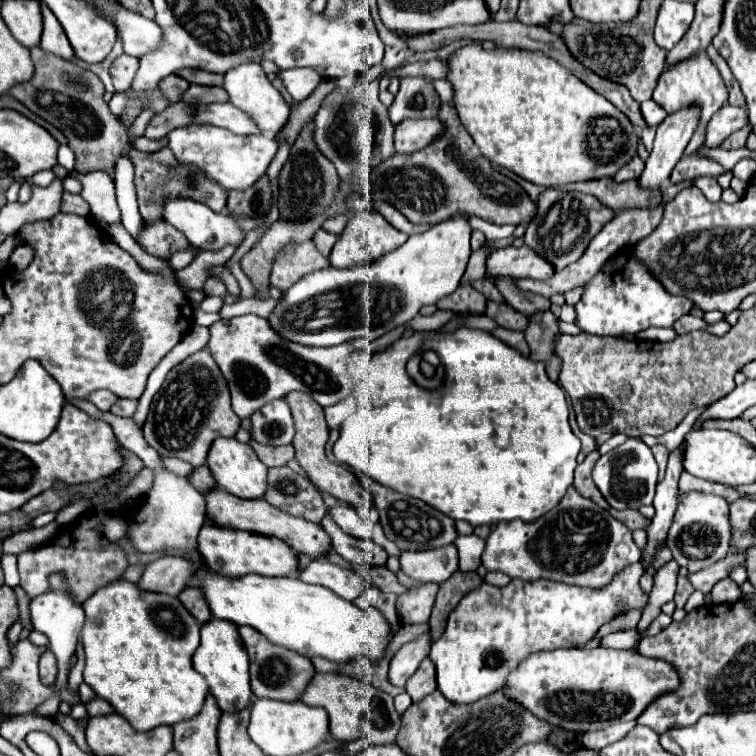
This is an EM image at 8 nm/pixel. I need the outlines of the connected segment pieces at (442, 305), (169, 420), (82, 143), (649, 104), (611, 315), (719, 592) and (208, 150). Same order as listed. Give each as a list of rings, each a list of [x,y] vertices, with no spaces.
[[[458,286],[454,294],[442,298],[436,306],[440,310],[450,310],[454,314],[484,314],[486,298],[472,286]]]
[[[202,348],[200,352],[188,356],[182,364],[174,366],[162,390],[154,394],[146,424],[144,424],[144,438],[146,442],[156,448],[162,456],[174,456],[194,466],[204,466],[208,450],[212,442],[220,436],[232,438],[240,428],[240,418],[234,414],[230,406],[230,390],[228,384],[212,360],[210,352]]]
[[[40,46],[30,50],[36,74],[30,82],[16,84],[8,94],[20,100],[28,110],[34,110],[40,118],[54,124],[62,130],[68,138],[68,146],[76,154],[76,170],[78,172],[92,172],[92,170],[106,170],[108,166],[116,164],[116,158],[128,150],[128,142],[124,136],[124,126],[118,122],[116,116],[110,114],[108,104],[102,100],[104,84],[102,80],[72,60],[56,58]]]
[[[646,100],[640,104],[642,108],[642,114],[644,114],[644,120],[648,122],[648,126],[658,126],[668,114],[662,110],[662,106],[656,106],[654,100]]]
[[[632,250],[612,256],[606,266],[584,284],[580,302],[576,304],[576,326],[588,334],[598,336],[618,336],[618,334],[636,334],[650,326],[670,328],[680,316],[692,310],[694,302],[684,296],[672,296],[664,290],[662,282],[642,264]]]
[[[724,578],[712,588],[712,602],[714,604],[732,604],[732,602],[740,600],[740,596],[742,596],[742,590],[732,578]]]
[[[184,126],[168,134],[168,148],[174,152],[176,160],[182,164],[200,166],[212,180],[230,190],[250,188],[262,174],[266,174],[268,164],[276,156],[278,142],[264,134],[238,136],[226,128],[216,126]]]

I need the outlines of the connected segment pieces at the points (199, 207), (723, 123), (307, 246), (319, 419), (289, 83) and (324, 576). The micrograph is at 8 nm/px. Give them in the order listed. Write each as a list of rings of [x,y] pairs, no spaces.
[[[166,198],[162,204],[162,218],[170,226],[180,230],[188,238],[188,242],[200,250],[220,250],[228,244],[240,244],[244,240],[244,232],[228,214],[216,214],[206,204],[200,204],[190,198]]]
[[[724,104],[710,120],[706,126],[706,136],[704,136],[704,148],[718,148],[720,142],[724,142],[732,132],[740,130],[744,124],[748,124],[748,114],[742,108]]]
[[[312,240],[296,246],[286,246],[274,258],[270,284],[284,292],[288,290],[288,286],[304,278],[304,274],[310,274],[312,270],[322,270],[324,266],[330,266],[330,262],[316,250]]]
[[[290,392],[286,396],[286,402],[290,404],[290,410],[294,414],[294,424],[296,424],[296,436],[292,440],[292,446],[296,450],[296,460],[300,462],[300,466],[304,468],[304,472],[308,474],[310,482],[320,490],[326,492],[330,496],[334,496],[336,500],[352,506],[354,510],[358,510],[362,516],[368,516],[368,510],[372,508],[372,496],[370,492],[360,484],[360,480],[346,470],[344,466],[332,464],[326,454],[324,454],[324,446],[328,442],[328,424],[324,420],[324,412],[318,406],[318,402],[312,396],[306,396],[304,392]]]
[[[292,68],[292,70],[280,70],[278,78],[282,80],[294,102],[306,99],[322,80],[320,74],[312,68]]]
[[[312,560],[304,570],[296,572],[296,578],[306,584],[320,584],[344,600],[356,600],[364,590],[366,582],[360,574],[342,570],[328,560]]]

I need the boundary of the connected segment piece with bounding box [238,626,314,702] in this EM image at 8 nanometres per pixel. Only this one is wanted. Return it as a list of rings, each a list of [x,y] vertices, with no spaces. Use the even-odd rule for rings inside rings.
[[[240,626],[238,632],[240,632],[240,638],[248,650],[248,656],[250,656],[250,684],[252,684],[254,696],[286,700],[286,702],[298,700],[300,694],[304,692],[306,684],[314,676],[312,662],[306,656],[296,654],[294,650],[288,650],[284,646],[276,646],[276,644],[268,642],[268,638],[258,634],[250,626]]]

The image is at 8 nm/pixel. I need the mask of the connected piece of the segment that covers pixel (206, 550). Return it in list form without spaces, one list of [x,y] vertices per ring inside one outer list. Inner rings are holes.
[[[208,518],[204,520],[200,534],[198,534],[198,552],[202,554],[206,566],[212,572],[220,572],[228,578],[240,578],[246,574],[260,574],[260,576],[290,576],[292,572],[298,570],[298,560],[296,554],[290,546],[286,546],[286,542],[280,542],[276,538],[264,538],[260,534],[252,534],[252,532],[242,532],[242,530],[232,530],[232,528],[224,528],[220,530],[220,526],[208,526]]]

